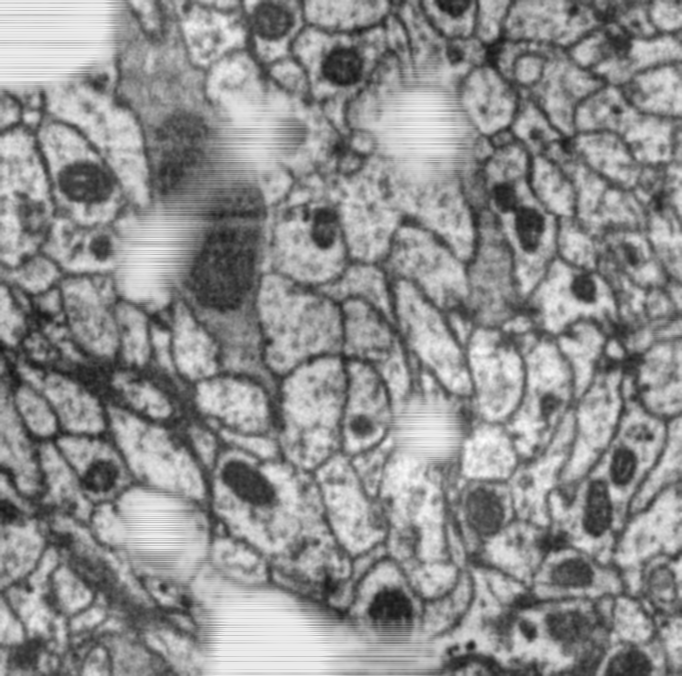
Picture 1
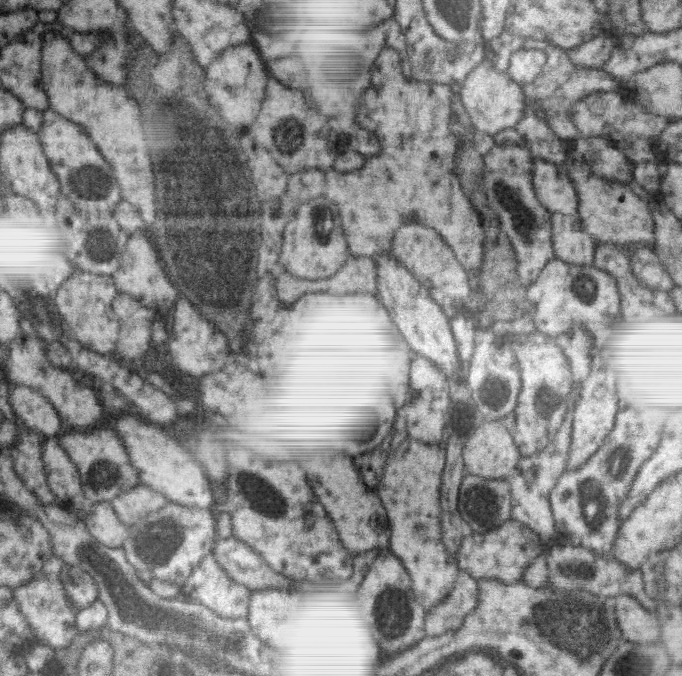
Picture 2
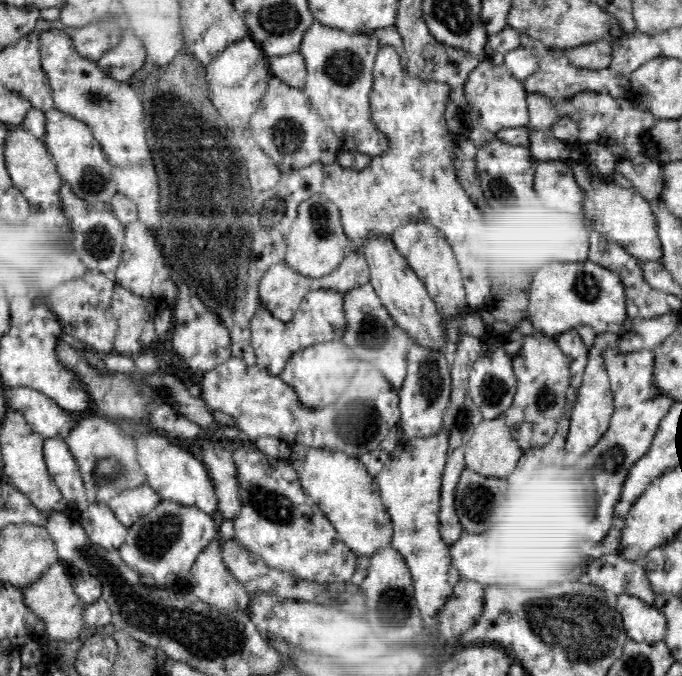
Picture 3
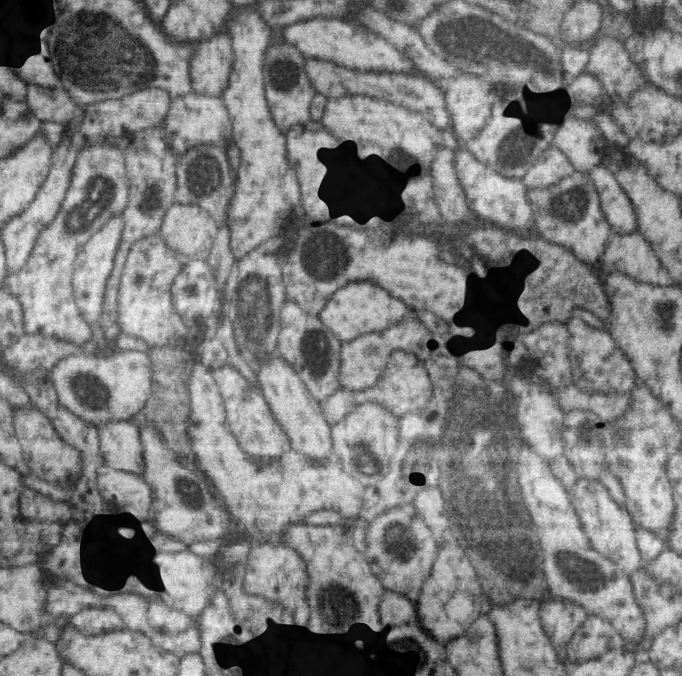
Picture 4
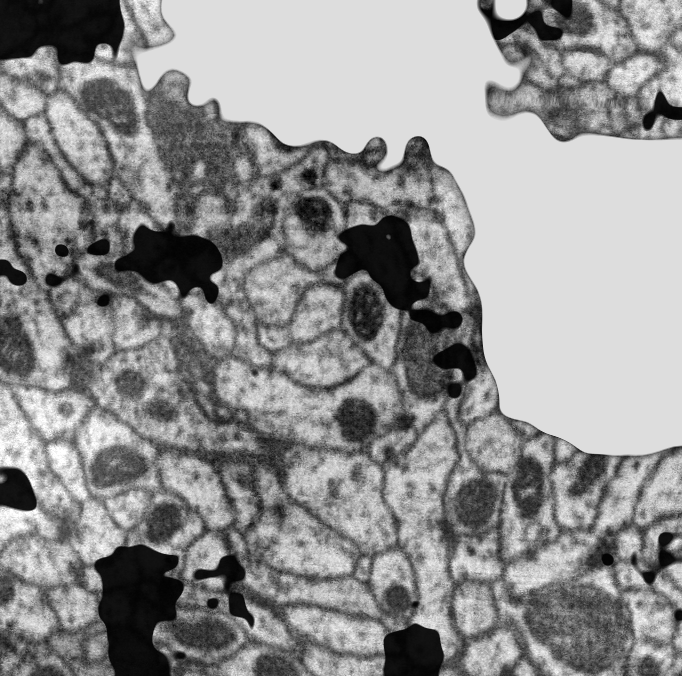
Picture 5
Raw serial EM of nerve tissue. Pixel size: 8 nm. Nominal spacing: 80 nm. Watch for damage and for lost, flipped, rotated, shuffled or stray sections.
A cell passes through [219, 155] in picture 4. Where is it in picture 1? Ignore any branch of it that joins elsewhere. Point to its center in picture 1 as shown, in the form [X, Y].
[488, 506]

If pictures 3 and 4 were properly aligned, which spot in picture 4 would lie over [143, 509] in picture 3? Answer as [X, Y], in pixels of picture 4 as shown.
[537, 164]

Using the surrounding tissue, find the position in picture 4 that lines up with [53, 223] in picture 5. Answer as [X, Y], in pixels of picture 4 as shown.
[631, 449]

